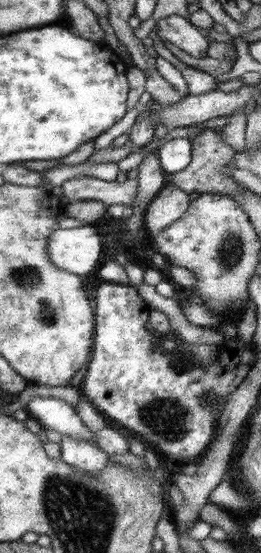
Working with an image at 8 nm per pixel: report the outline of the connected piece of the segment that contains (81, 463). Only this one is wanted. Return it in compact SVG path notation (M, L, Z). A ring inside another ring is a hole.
M61 436L59 447L61 454L58 458L80 472L95 474L108 460L106 453L96 444L82 438Z

